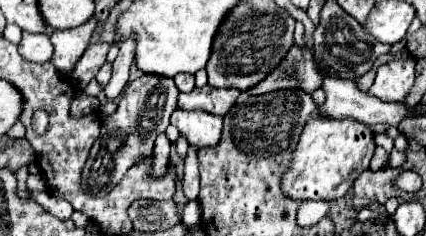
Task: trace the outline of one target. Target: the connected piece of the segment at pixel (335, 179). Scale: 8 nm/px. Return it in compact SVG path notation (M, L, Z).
M312 117L294 149L290 167L282 175L282 195L296 201L334 201L344 197L354 179L368 169L374 155L374 139L370 127L354 119Z

